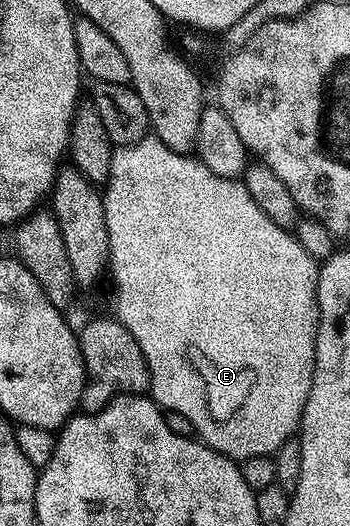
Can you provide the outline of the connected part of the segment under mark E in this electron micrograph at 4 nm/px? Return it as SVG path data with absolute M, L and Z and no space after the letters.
M144 139L115 149L111 160L110 181L103 193L103 206L111 248L109 281L111 277L112 283L115 284L113 313L129 331L129 335L137 339L137 347L141 347L141 355L145 355L145 363L151 376L151 400L168 414L176 413L177 416L184 417L195 428L193 433L198 440L218 453L224 453L236 463L250 457L275 455L283 444L298 434L305 403L313 387L315 340L319 326L319 265L316 258L311 257L305 247L301 247L290 228L273 223L273 219L269 219L269 215L265 215L265 211L261 211L261 207L253 203L253 195L249 195L242 180L217 175L194 156L173 151L157 139Z

